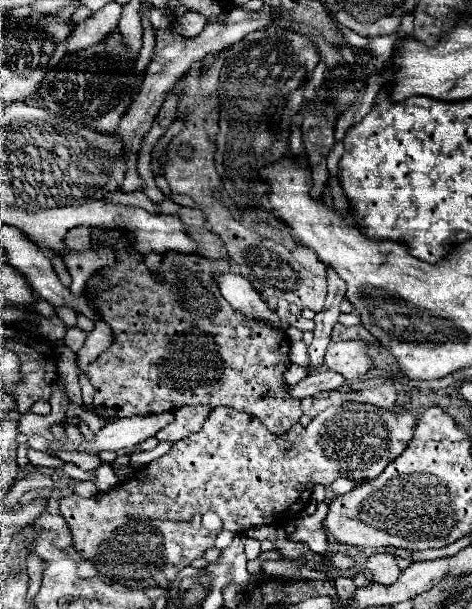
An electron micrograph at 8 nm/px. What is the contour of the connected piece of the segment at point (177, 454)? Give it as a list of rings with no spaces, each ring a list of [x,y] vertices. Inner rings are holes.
[[[342,403],[324,409],[306,429],[302,425],[294,425],[292,433],[276,437],[254,415],[218,407],[198,433],[176,441],[166,455],[136,471],[132,479],[126,479],[90,499],[78,495],[62,497],[60,513],[70,527],[74,549],[82,555],[82,559],[92,561],[102,577],[128,589],[168,589],[180,569],[188,567],[192,559],[202,557],[206,549],[214,547],[216,535],[200,525],[204,513],[218,513],[222,529],[227,531],[248,531],[250,527],[278,523],[288,525],[308,505],[314,485],[328,487],[338,477],[346,477],[356,485],[376,479],[386,465],[408,447],[414,427],[416,417],[410,411],[392,413],[366,403]],[[286,441],[296,447],[286,451]]]

